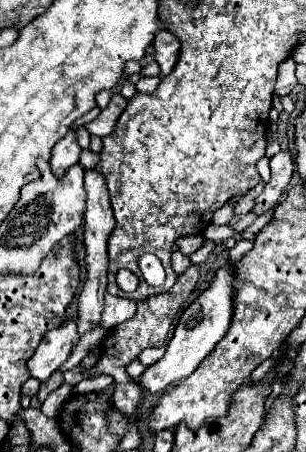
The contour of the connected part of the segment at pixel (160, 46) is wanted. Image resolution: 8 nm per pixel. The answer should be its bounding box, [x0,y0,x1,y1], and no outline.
[153,30,179,76]

